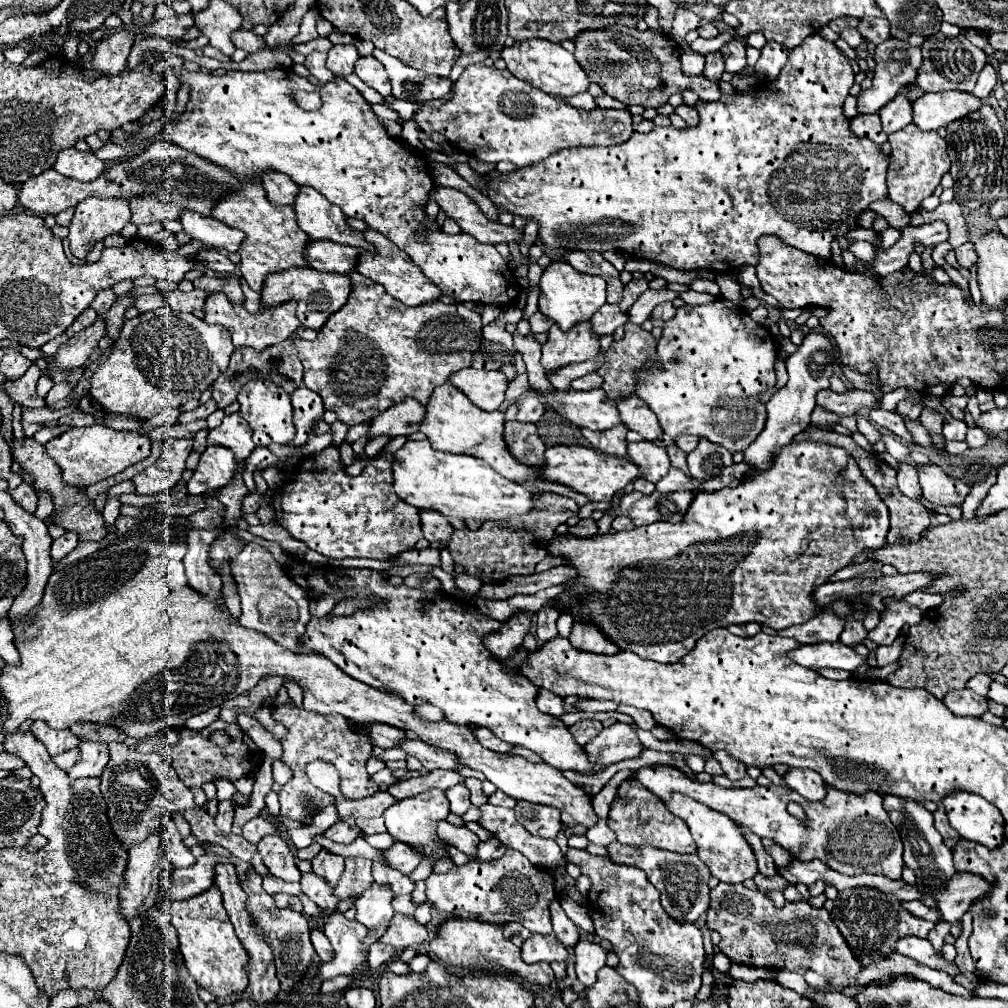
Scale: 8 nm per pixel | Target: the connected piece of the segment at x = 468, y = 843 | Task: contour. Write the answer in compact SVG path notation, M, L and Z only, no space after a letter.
M442 821L436 829L438 837L448 841L450 845L458 847L460 851L468 853L468 855L474 855L476 853L476 845L480 843L480 839L466 827L456 827L456 825L450 825L448 821Z

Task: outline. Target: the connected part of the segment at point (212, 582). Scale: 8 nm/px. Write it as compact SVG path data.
M190 529L186 535L188 553L184 557L188 585L206 595L210 601L218 601L222 589L220 575L210 567L210 555L208 555L214 539L216 535L212 531Z

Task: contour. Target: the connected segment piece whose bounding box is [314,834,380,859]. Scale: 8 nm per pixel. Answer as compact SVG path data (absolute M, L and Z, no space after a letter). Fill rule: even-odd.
M321 834L314 836L314 842L320 844L323 848L328 849L332 853L342 855L342 857L366 857L366 859L374 859L380 855L378 849L370 847L364 839L356 839L354 843L339 844L330 841Z

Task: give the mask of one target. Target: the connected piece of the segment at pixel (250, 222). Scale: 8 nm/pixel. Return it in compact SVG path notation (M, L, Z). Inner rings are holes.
M240 181L238 189L228 191L216 201L210 217L244 233L244 245L240 245L238 249L238 269L254 291L262 291L268 273L306 265L302 249L308 243L308 235L304 235L304 231L300 231L300 227L296 225L294 209L290 205L272 205L272 201L268 201L264 193L264 187L258 181Z

